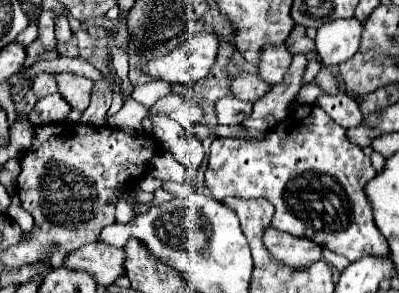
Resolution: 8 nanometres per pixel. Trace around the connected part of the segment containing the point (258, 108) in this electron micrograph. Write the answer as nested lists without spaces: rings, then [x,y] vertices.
[[[303,53],[293,55],[293,63],[285,75],[285,81],[275,85],[267,95],[263,95],[253,105],[251,117],[243,123],[251,135],[273,129],[275,125],[279,125],[287,117],[289,105],[303,85],[305,69],[307,69],[307,57]]]

